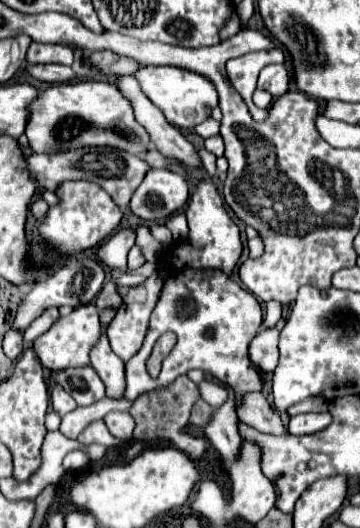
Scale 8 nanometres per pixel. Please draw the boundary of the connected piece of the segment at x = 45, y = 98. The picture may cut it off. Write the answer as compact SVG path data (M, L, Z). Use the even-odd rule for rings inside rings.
M77 81L77 83L59 83L59 85L53 85L49 87L47 91L43 91L37 101L31 105L31 121L27 125L27 131L25 131L27 139L29 139L29 147L31 151L35 153L53 153L53 151L67 151L67 149L79 149L79 147L95 147L95 145L103 145L103 147L115 147L119 151L127 151L131 155L143 155L141 159L145 159L145 153L151 149L151 137L147 135L145 127L139 125L135 121L135 115L133 115L133 107L131 107L131 101L119 91L119 87L115 87L115 83L107 83L107 81Z

